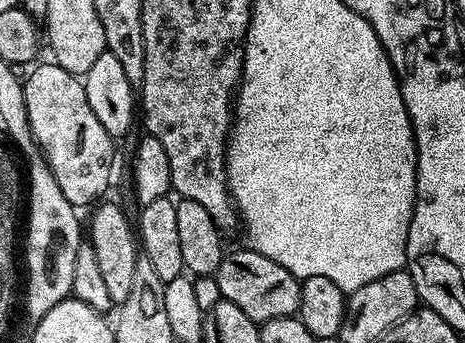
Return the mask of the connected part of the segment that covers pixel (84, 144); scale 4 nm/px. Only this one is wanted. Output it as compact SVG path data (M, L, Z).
M54 63L38 65L30 70L31 74L26 74L23 83L31 134L35 144L43 150L47 165L53 171L53 179L57 179L65 199L69 199L69 203L76 207L94 206L104 196L102 193L106 191L107 184L111 181L111 156L115 153L114 147L111 146L114 145L113 138L105 131L105 127L101 127L97 115L93 115L89 107L89 99L85 99L85 87L76 74L65 71Z

